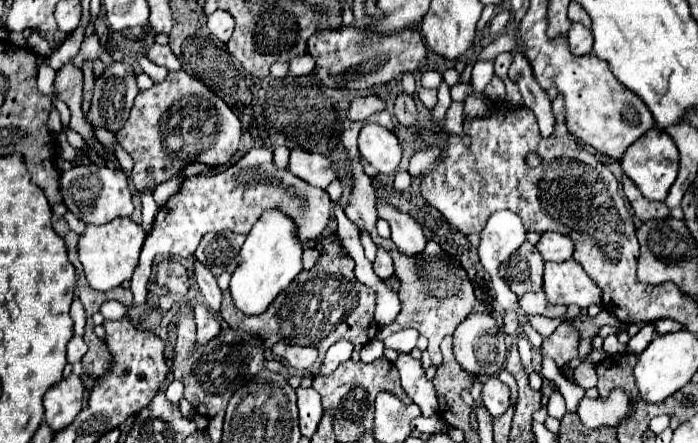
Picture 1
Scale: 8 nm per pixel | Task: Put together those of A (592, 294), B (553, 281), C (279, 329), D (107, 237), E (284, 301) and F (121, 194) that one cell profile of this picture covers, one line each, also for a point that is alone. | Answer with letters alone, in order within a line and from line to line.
A B
C E
D
F

